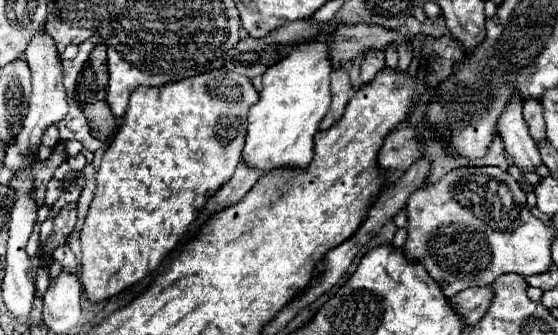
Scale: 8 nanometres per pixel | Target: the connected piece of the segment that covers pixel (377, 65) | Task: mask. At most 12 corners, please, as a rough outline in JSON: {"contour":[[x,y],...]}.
{"contour":[[373,49],[361,65],[361,79],[373,81],[385,65],[385,53]]}

